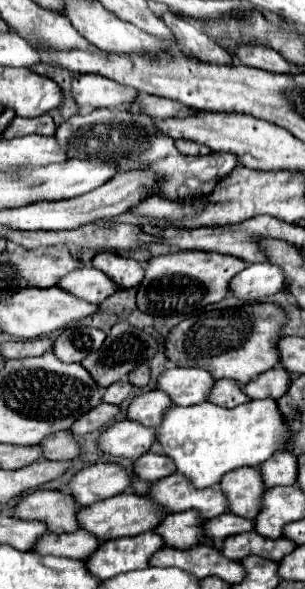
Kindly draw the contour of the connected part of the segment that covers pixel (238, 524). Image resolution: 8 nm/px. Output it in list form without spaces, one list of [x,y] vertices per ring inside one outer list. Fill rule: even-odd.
[[[225,512],[223,516],[207,520],[207,524],[203,524],[203,528],[209,538],[227,538],[227,536],[235,536],[241,532],[249,532],[255,528],[255,524],[253,524],[253,520]]]

